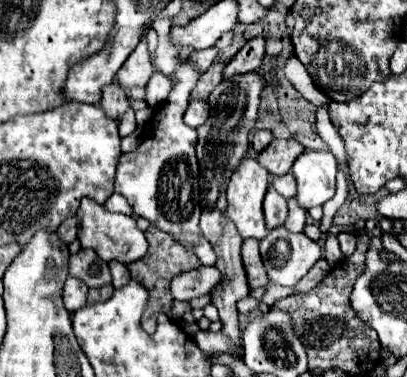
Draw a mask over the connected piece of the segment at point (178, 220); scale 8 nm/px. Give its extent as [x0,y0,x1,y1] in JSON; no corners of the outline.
[115,18,215,264]

